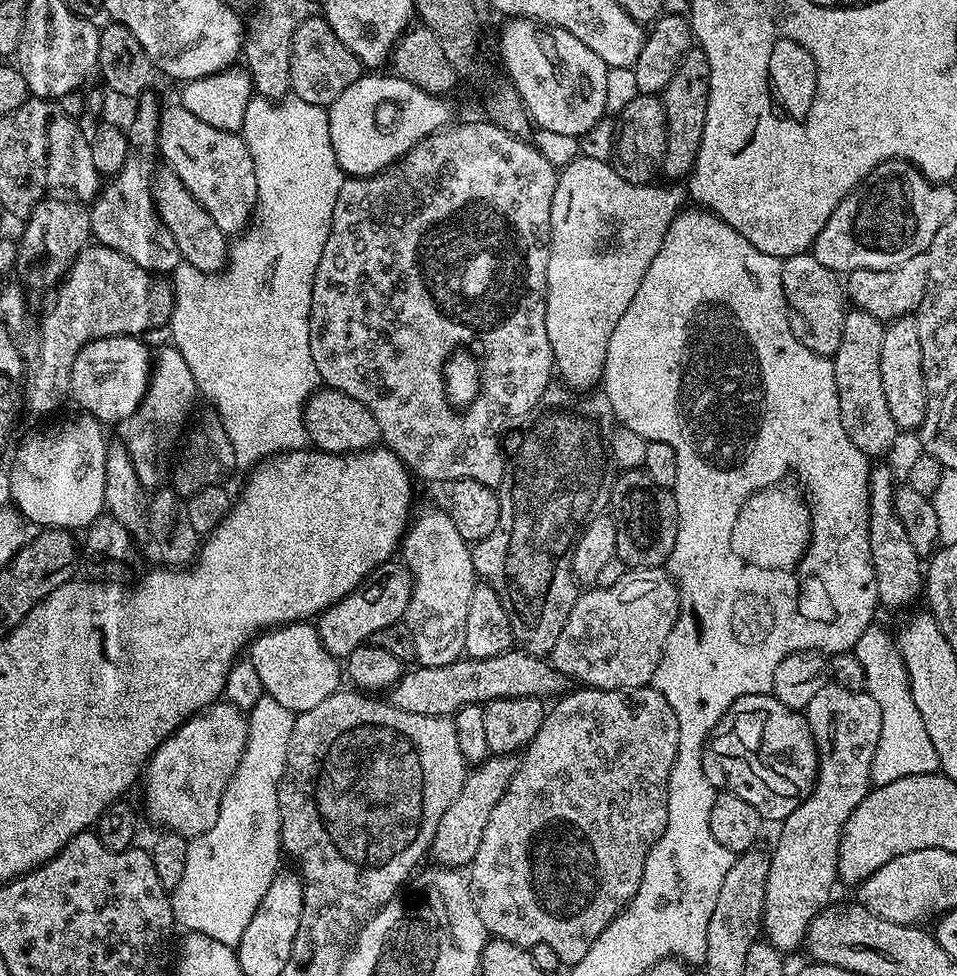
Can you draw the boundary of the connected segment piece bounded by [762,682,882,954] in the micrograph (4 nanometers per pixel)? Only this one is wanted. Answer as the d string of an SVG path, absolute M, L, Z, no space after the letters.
M835 682L825 684L818 694L814 694L814 698L810 698L806 715L816 743L816 782L812 786L812 793L779 825L780 837L776 840L776 849L770 852L770 870L764 887L762 932L768 943L782 954L789 954L803 945L810 922L833 899L832 887L838 884L836 866L840 835L846 818L854 814L858 802L862 802L870 790L870 766L874 762L874 750L878 750L878 738L882 734L882 710L878 710L878 702L874 702L868 692L846 690Z

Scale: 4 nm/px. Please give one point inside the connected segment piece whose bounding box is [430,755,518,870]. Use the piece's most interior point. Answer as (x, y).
(455, 842)

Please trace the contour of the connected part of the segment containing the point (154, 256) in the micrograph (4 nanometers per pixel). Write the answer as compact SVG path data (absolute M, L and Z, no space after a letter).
M141 92L135 101L136 121L126 128L128 148L125 165L93 199L89 212L92 215L92 235L104 247L130 258L130 262L142 266L142 270L171 274L182 261L178 242L174 242L174 234L166 230L153 202L152 179L158 166L162 111L162 103L154 92Z

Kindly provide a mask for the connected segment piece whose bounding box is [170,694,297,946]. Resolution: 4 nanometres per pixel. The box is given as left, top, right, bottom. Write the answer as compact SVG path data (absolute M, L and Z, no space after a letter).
M267 694L260 697L257 705L247 713L246 750L242 754L242 762L238 762L238 770L234 770L234 778L230 778L222 794L218 822L214 822L214 826L210 826L206 834L195 837L189 843L186 871L182 873L182 882L178 882L178 886L170 892L172 915L175 923L179 927L181 924L184 930L201 932L210 938L218 938L218 942L223 944L233 946L239 944L250 918L254 918L254 910L258 910L258 902L262 902L270 882L281 867L278 786L286 766L290 734L294 734L296 717L297 713L286 710L286 706L274 702L274 698L270 698Z

